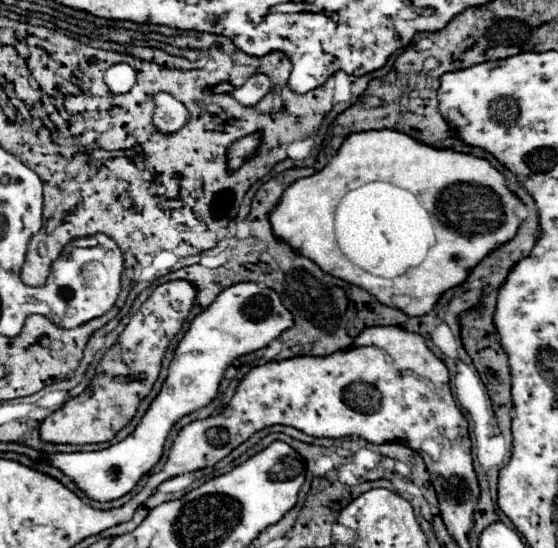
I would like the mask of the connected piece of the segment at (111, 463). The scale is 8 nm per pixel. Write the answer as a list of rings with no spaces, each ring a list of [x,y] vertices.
[[[237,283],[223,289],[223,293],[219,293],[219,297],[191,321],[185,337],[175,349],[169,375],[159,395],[149,405],[135,431],[123,441],[101,451],[55,453],[49,457],[49,463],[65,473],[89,499],[113,501],[127,495],[137,481],[161,459],[171,427],[183,415],[189,415],[215,399],[221,377],[229,363],[241,355],[267,347],[291,325],[293,315],[283,307],[273,289],[261,289],[257,283]]]

